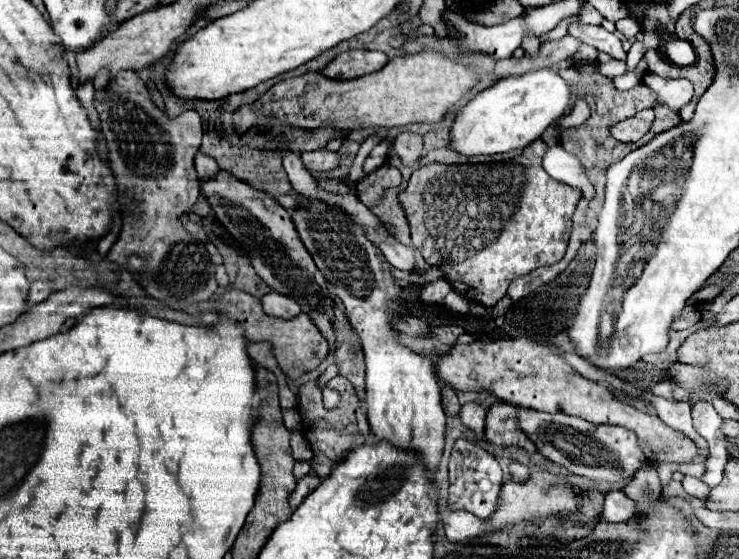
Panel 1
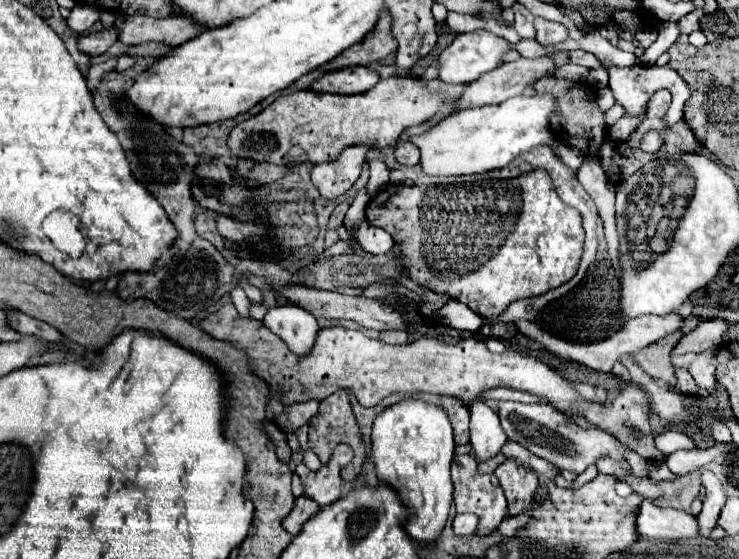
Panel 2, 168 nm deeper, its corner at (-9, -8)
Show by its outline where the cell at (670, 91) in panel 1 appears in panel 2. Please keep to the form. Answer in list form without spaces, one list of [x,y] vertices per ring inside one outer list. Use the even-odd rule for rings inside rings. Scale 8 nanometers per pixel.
[[[609,65],[605,69],[609,71],[609,89],[613,91],[617,103],[621,103],[627,113],[641,113],[643,115],[649,97],[657,89],[669,89],[673,95],[673,101],[671,101],[671,107],[667,111],[667,125],[673,125],[679,119],[683,119],[683,107],[691,99],[691,91],[689,91],[687,83],[671,67],[667,67],[667,65],[665,67],[655,67],[655,65],[653,67],[639,67],[639,65],[615,67],[615,65]]]

